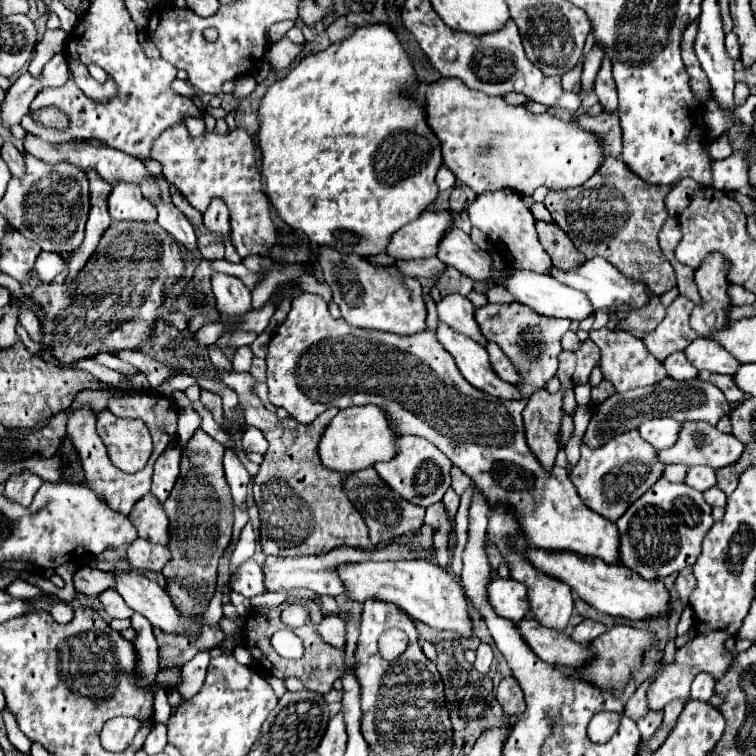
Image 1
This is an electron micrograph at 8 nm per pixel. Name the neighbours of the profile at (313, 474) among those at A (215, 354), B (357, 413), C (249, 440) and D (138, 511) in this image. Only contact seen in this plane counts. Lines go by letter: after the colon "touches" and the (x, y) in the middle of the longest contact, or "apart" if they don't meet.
A: touches (219, 368)
B: touches (319, 453)
C: touches (263, 436)
D: apart

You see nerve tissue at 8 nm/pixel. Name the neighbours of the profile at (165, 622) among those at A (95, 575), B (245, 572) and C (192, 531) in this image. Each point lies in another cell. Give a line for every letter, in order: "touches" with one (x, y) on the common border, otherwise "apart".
A: touches (113, 578)
B: apart
C: touches (168, 594)

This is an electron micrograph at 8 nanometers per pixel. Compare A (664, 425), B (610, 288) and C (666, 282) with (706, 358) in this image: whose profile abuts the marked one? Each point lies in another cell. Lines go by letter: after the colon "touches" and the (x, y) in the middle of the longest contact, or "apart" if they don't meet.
A: apart
B: apart
C: apart

